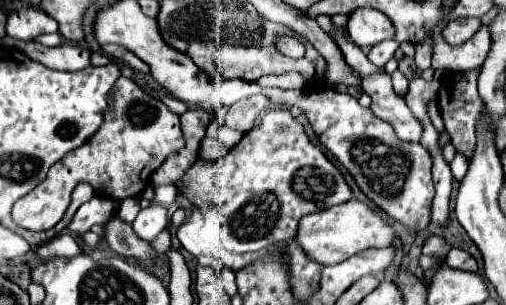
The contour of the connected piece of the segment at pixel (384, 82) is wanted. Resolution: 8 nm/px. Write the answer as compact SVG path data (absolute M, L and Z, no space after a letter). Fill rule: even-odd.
M377 73L371 77L363 77L361 87L348 87L347 92L359 98L362 92L369 93L373 103L371 109L379 119L385 119L393 125L395 135L405 143L419 143L423 135L423 125L413 117L405 99L395 95L391 87L391 77L387 73Z

